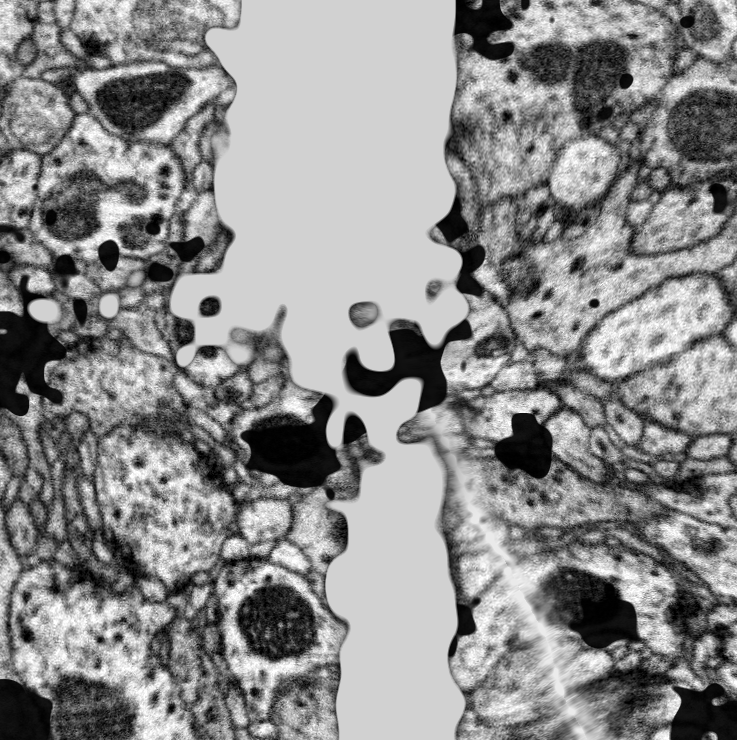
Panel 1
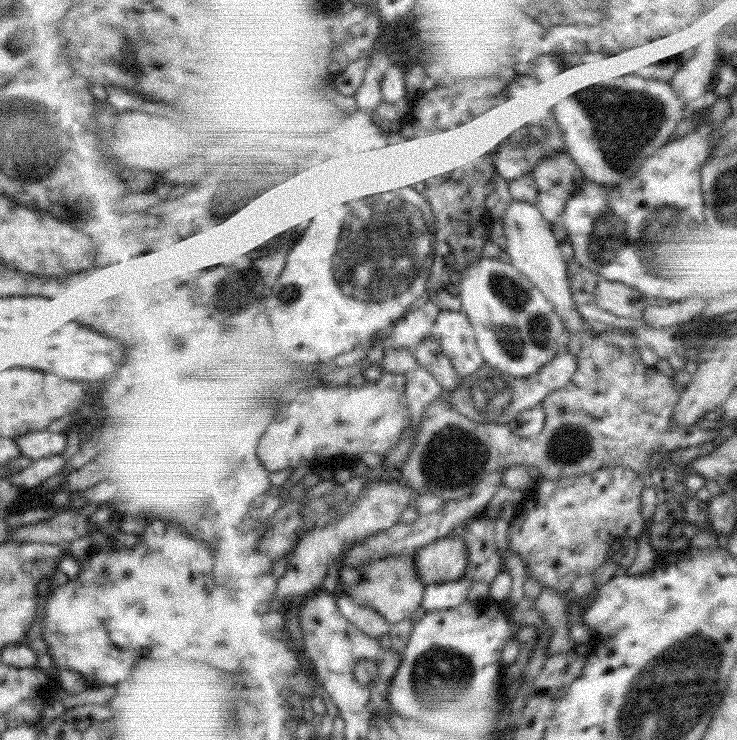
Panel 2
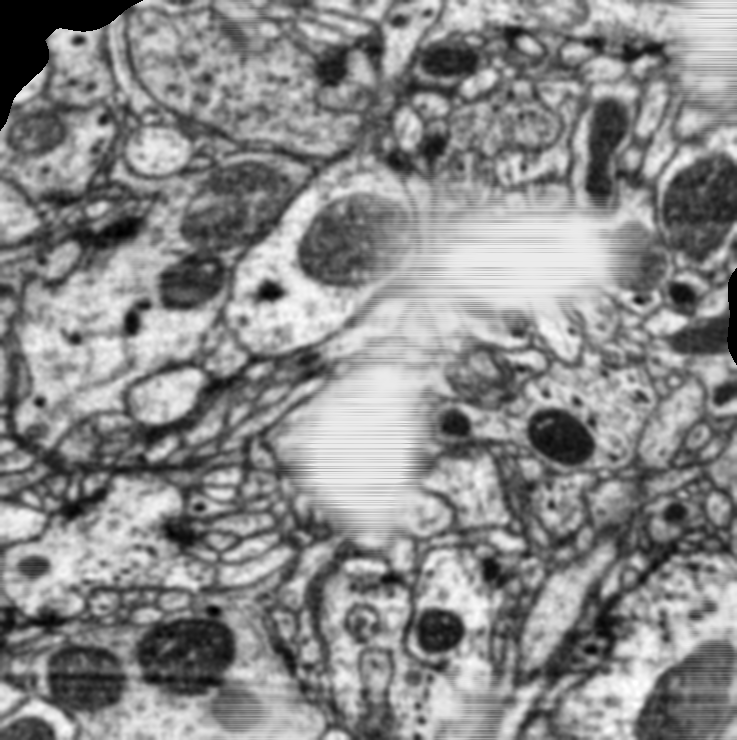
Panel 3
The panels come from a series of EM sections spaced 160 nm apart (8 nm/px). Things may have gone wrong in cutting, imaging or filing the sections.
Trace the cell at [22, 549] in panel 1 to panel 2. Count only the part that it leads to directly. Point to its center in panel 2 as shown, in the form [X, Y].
[724, 516]

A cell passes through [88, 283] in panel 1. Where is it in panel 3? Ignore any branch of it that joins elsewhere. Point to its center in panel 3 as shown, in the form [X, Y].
[668, 321]

